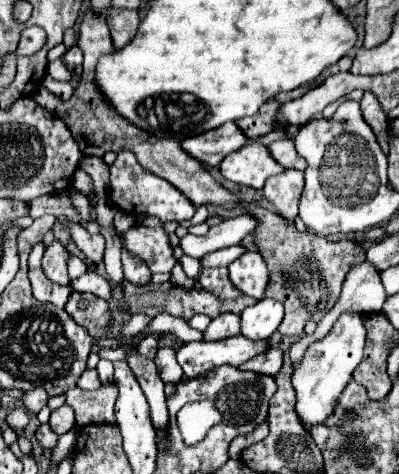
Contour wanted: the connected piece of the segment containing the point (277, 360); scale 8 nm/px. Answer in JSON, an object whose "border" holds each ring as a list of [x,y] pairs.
{"border":[[[269,348],[265,354],[255,356],[253,360],[247,360],[245,364],[241,364],[241,370],[253,370],[259,374],[269,374],[275,376],[283,366],[283,350],[281,348]]]}

